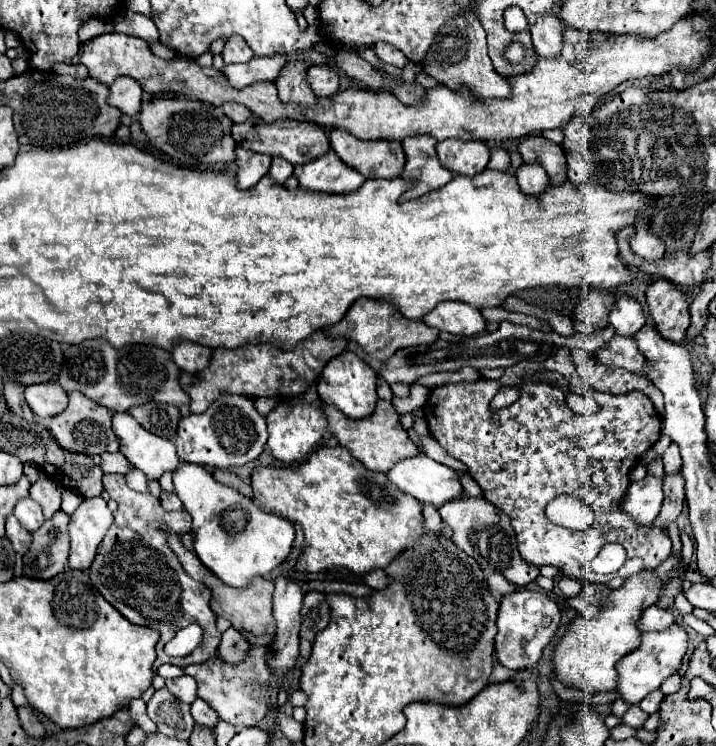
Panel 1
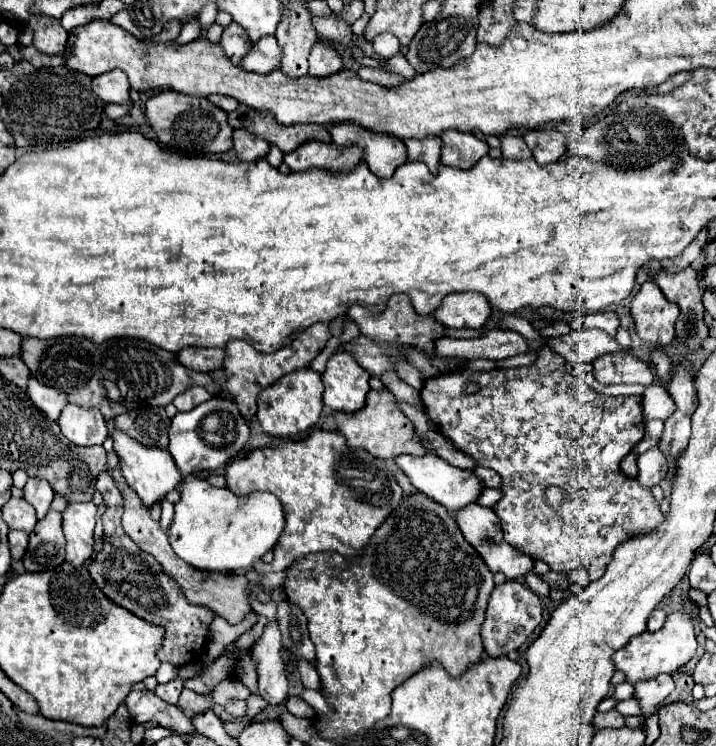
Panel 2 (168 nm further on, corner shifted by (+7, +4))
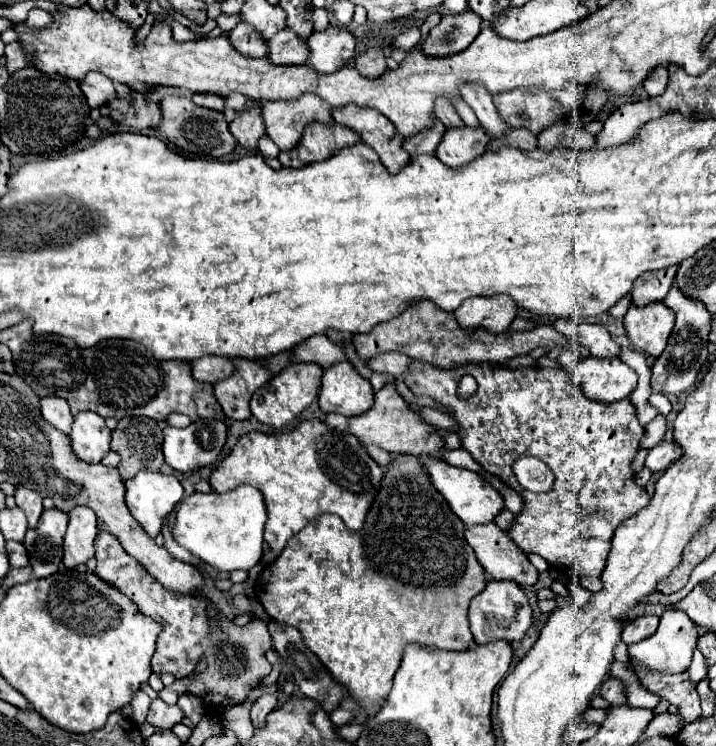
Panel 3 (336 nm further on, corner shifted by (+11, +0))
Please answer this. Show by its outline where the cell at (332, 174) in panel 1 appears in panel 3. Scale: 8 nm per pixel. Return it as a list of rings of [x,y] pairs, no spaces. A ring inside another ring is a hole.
[[[310,122],[304,128],[302,140],[292,150],[280,152],[278,160],[282,166],[288,168],[302,168],[306,164],[318,162],[328,158],[334,150],[356,144],[360,138],[352,128],[340,126],[340,124],[320,124]]]

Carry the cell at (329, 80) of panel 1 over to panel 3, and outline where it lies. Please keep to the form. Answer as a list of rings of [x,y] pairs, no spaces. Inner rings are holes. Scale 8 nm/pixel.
[[[332,24],[324,32],[314,32],[308,38],[308,46],[310,46],[310,58],[306,64],[322,74],[334,72],[354,56],[352,32]]]

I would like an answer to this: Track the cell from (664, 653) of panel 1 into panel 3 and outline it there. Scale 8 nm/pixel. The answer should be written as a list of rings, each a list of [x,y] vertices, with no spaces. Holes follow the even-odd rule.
[[[666,610],[660,616],[660,626],[656,630],[654,636],[628,646],[630,652],[630,660],[636,662],[644,662],[650,670],[660,672],[660,674],[678,674],[688,670],[690,660],[692,660],[692,652],[696,648],[696,640],[698,640],[698,630],[696,624],[688,618],[686,612],[674,612],[674,610]]]

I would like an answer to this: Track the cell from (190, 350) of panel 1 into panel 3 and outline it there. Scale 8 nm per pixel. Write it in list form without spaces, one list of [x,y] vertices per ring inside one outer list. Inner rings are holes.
[[[198,358],[192,362],[192,374],[198,382],[214,384],[234,374],[234,364],[228,358]]]

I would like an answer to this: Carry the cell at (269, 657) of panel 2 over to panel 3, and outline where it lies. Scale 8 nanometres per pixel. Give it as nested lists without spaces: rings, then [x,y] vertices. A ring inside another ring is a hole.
[[[266,694],[266,696],[260,696],[254,706],[252,706],[252,712],[250,712],[250,720],[252,720],[252,726],[258,730],[258,728],[264,728],[266,724],[266,716],[276,708],[276,694]]]

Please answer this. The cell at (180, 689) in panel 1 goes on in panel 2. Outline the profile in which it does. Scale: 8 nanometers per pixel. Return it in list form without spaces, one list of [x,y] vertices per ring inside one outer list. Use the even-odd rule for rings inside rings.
[[[176,676],[174,680],[166,682],[166,684],[158,684],[158,688],[154,690],[160,698],[164,698],[168,704],[176,704],[180,698],[180,692],[184,690],[184,678]]]

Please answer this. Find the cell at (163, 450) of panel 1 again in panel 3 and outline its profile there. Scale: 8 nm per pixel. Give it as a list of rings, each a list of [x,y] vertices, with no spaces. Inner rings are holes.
[[[142,470],[140,474],[136,474],[136,478],[126,480],[126,504],[130,508],[130,514],[138,520],[138,524],[144,528],[144,532],[150,538],[156,538],[160,534],[164,520],[170,516],[174,506],[182,500],[182,494],[184,488],[172,474]]]

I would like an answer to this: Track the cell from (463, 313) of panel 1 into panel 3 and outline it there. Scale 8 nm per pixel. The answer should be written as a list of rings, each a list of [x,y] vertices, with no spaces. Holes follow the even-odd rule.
[[[506,294],[496,296],[476,296],[468,298],[460,304],[460,308],[454,312],[460,320],[462,328],[486,328],[490,332],[506,332],[510,322],[518,314],[518,306],[512,298]]]

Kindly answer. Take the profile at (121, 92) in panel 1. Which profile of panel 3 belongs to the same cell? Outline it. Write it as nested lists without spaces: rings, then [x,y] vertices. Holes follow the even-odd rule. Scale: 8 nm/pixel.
[[[88,72],[80,80],[80,90],[84,92],[90,108],[102,108],[108,102],[108,98],[116,94],[112,80],[104,78],[104,74],[96,74],[96,72]]]

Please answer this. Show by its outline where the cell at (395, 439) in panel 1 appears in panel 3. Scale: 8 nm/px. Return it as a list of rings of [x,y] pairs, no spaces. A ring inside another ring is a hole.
[[[386,384],[382,390],[376,392],[376,402],[368,412],[350,418],[350,432],[362,444],[376,444],[378,448],[384,448],[390,454],[424,456],[444,448],[444,438],[438,434],[438,430],[424,422],[420,414],[408,402],[404,402],[394,384]]]

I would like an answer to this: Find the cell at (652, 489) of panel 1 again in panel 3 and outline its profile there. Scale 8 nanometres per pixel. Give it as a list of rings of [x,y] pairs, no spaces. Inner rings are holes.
[[[662,440],[648,452],[646,468],[650,468],[656,474],[656,472],[668,468],[680,456],[682,456],[682,448],[674,440]]]

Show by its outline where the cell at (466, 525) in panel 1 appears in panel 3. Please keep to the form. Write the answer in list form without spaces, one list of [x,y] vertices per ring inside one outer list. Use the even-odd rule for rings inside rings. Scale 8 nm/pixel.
[[[482,524],[482,526],[468,526],[466,528],[466,540],[472,546],[472,550],[476,552],[478,562],[482,564],[482,568],[494,578],[494,580],[514,580],[520,586],[532,586],[538,582],[538,570],[528,562],[526,554],[494,524]]]

